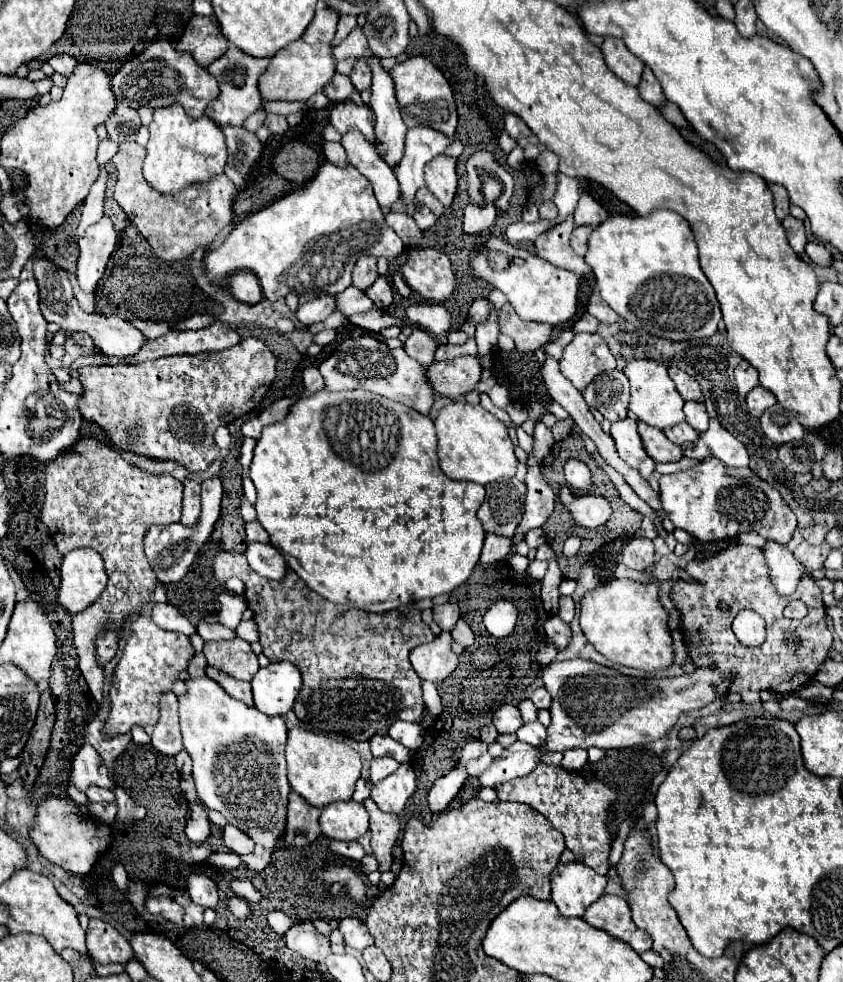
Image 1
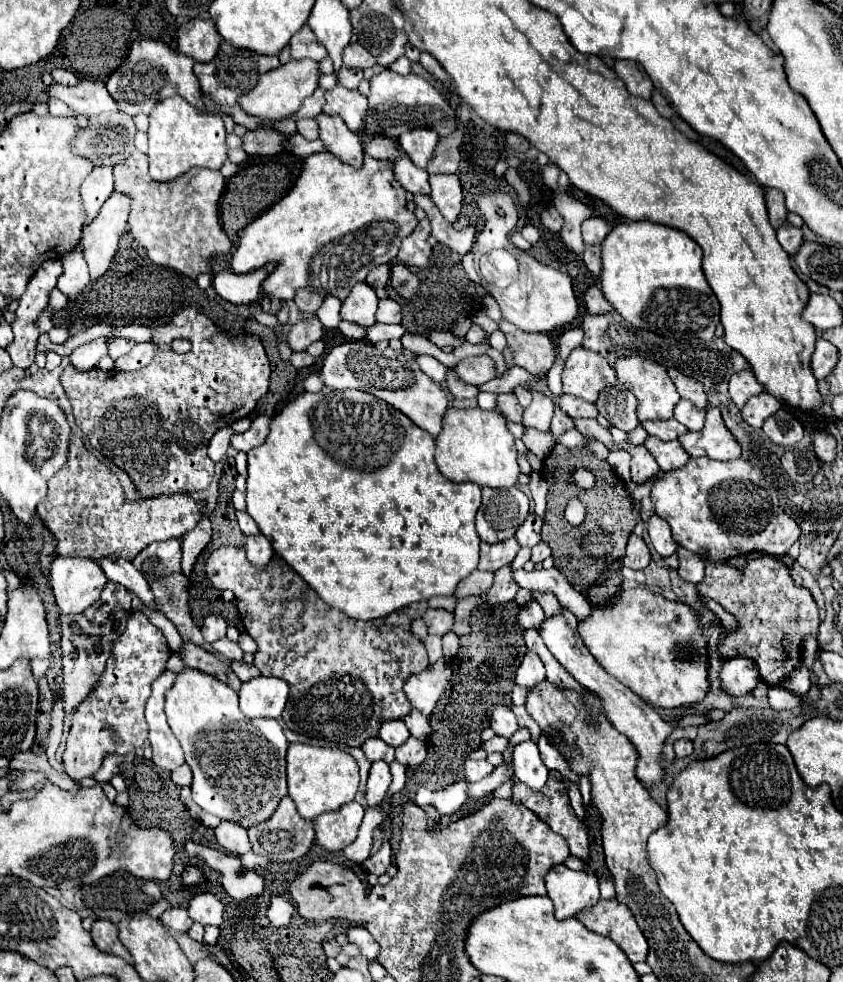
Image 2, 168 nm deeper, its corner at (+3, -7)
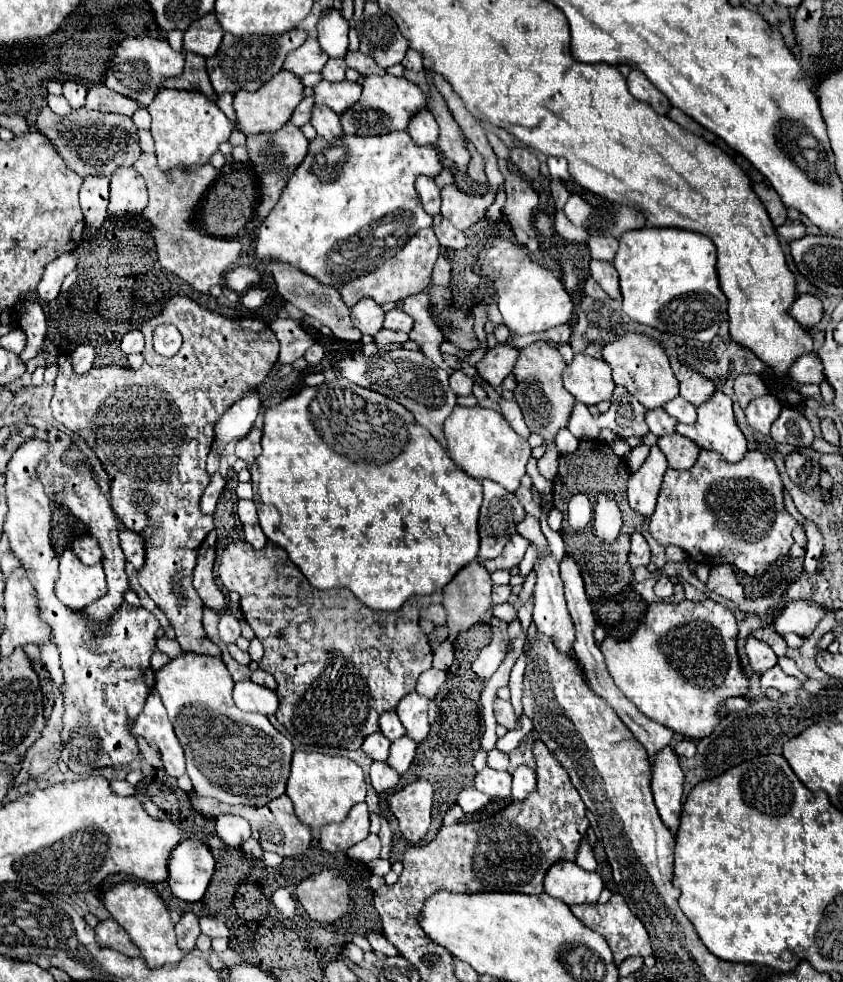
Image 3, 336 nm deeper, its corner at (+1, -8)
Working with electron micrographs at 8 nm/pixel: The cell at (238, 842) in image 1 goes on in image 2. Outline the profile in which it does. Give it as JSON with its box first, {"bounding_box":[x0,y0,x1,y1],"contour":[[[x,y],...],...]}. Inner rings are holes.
{"bounding_box":[215,820,251,856],"contour":[[[223,820],[215,828],[215,838],[217,838],[219,846],[223,846],[233,856],[241,856],[241,854],[251,850],[251,844],[247,840],[247,830],[237,826],[237,824],[233,824],[233,822],[225,822]]]}

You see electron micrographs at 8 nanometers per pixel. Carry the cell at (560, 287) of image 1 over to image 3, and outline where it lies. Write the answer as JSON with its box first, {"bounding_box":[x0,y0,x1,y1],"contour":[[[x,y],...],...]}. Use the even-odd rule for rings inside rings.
{"bounding_box":[479,237,573,335],"contour":[[[505,237],[491,239],[489,245],[479,253],[479,263],[481,263],[481,273],[495,277],[499,311],[511,333],[517,335],[541,333],[571,319],[573,303],[567,291],[563,289],[561,281],[551,271],[533,263],[521,251],[521,247],[515,245],[511,239]]]}

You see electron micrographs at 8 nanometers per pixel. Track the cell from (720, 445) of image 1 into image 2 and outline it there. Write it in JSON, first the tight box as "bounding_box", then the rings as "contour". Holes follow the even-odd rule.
{"bounding_box":[679,408,741,460],"contour":[[[709,408],[705,428],[679,437],[679,442],[691,458],[709,456],[713,460],[737,460],[741,458],[741,446],[733,440],[733,434],[725,428],[719,408]],[[707,452],[707,455],[706,455]]]}

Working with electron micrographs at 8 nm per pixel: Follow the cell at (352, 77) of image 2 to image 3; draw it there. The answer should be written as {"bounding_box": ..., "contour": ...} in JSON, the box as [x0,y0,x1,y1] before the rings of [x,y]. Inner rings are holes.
{"bounding_box":[321,59,347,81],"contour":[[[329,59],[325,63],[325,67],[321,69],[321,75],[327,81],[341,81],[341,79],[345,79],[345,69],[347,69],[347,65],[343,59]]]}

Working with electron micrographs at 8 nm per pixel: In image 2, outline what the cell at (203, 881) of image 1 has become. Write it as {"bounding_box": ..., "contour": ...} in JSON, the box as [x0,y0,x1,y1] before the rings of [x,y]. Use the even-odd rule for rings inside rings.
{"bounding_box":[187,892,225,926],"contour":[[[203,892],[203,894],[195,894],[191,900],[189,900],[189,906],[187,906],[187,912],[189,916],[199,922],[199,924],[213,924],[213,926],[221,926],[223,922],[223,910],[225,906],[221,904],[221,900],[209,892]]]}

